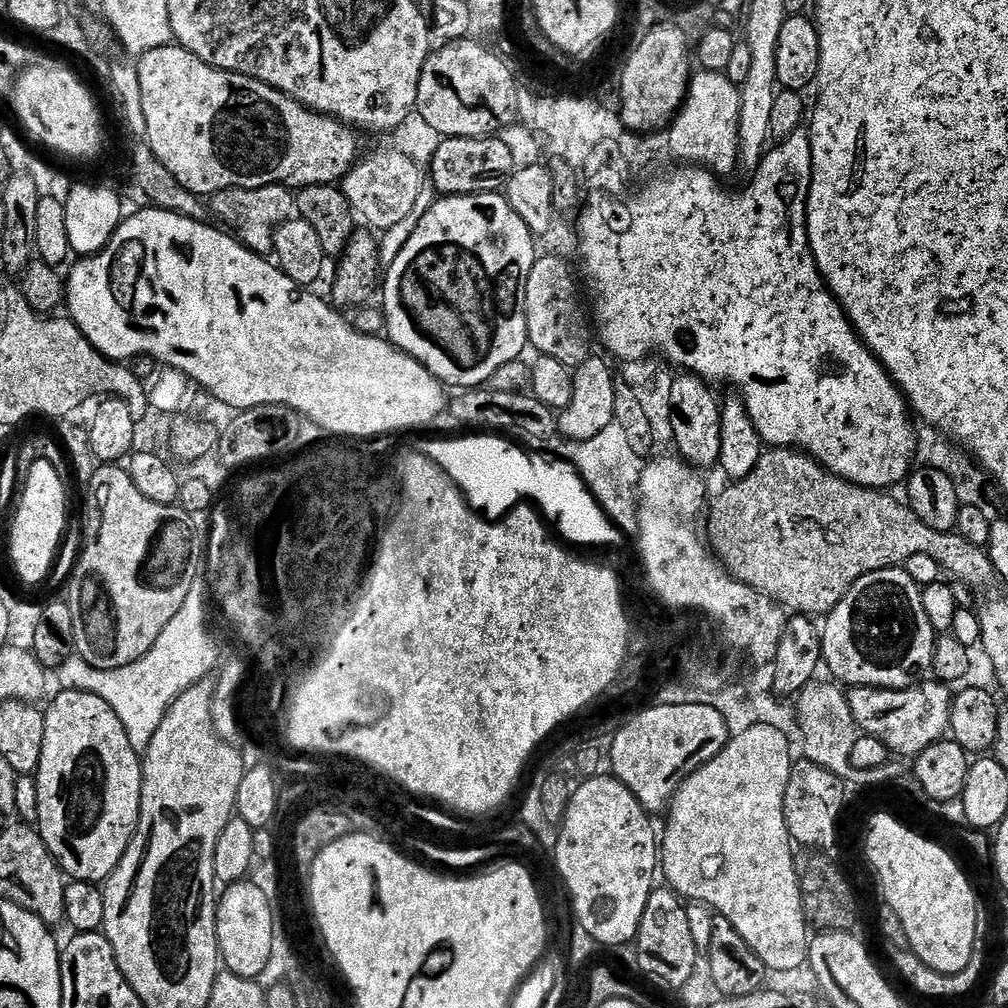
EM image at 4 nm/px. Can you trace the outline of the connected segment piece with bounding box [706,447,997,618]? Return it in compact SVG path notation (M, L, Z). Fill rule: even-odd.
M769 447L760 455L758 466L741 480L729 483L729 488L724 488L711 501L710 507L707 509L708 516L708 532L706 528L706 540L710 545L715 557L721 564L727 568L728 573L740 580L746 586L750 586L754 590L758 590L762 594L766 594L775 604L779 604L781 608L792 614L799 614L809 618L827 617L828 613L834 610L834 606L838 606L838 602L842 602L842 598L846 598L846 594L850 590L850 586L854 586L854 582L858 582L858 578L862 578L866 574L874 574L874 570L882 570L883 568L899 568L907 565L907 560L915 561L921 556L929 556L932 562L939 566L941 573L953 576L956 580L961 580L964 584L969 584L972 588L984 588L991 580L997 579L996 567L992 565L991 555L983 547L968 542L966 538L960 536L958 531L939 532L930 526L926 526L926 522L922 522L922 518L918 518L918 514L914 514L914 510L909 508L907 503L898 501L884 490L874 488L863 488L857 484L849 484L843 480L841 476L835 476L833 472L828 472L818 461L813 460L806 452L799 451L794 448L774 448Z

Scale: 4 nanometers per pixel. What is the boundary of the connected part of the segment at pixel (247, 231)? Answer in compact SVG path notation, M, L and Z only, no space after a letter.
M271 184L261 188L231 188L215 192L210 198L210 212L217 216L219 223L225 229L231 230L241 244L245 244L251 252L268 254L274 246L274 234L287 220L293 219L296 212L296 197L293 189L285 188L283 184Z

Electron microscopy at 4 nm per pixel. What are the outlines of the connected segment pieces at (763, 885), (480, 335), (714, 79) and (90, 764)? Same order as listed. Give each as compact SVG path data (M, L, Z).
M758 724L750 726L746 734L738 734L737 736L731 737L728 745L713 760L706 762L698 771L684 779L684 785L672 797L671 805L666 812L668 825L665 826L664 832L662 828L662 843L658 848L658 864L662 869L663 879L664 876L668 879L665 880L667 887L677 892L685 901L707 904L713 913L725 916L730 922L730 926L734 926L734 930L738 930L738 934L742 934L742 942L746 942L746 946L750 946L750 950L754 950L754 954L758 954L758 958L762 958L764 967L769 973L796 972L800 967L803 969L808 962L810 925L808 919L804 917L800 880L796 876L797 857L795 855L792 856L794 841L792 835L788 832L786 818L784 817L786 782L790 782L792 765L793 761L788 733L783 727Z
M481 192L479 195L446 196L435 201L426 211L426 216L418 223L418 228L402 247L398 258L394 259L391 266L386 269L386 275L382 280L382 292L384 288L384 302L382 309L385 317L387 339L405 352L410 358L414 358L435 380L452 390L476 390L487 385L496 370L501 369L507 363L521 359L525 354L524 348L529 347L528 323L526 322L526 278L530 278L530 270L534 266L538 255L537 237L532 235L526 222L518 218L518 214L508 205L507 199L496 192Z
M701 69L689 80L688 94L684 105L669 125L666 134L669 140L667 151L680 159L681 163L697 164L718 176L730 174L733 170L736 170L739 159L740 116L741 96L739 85L730 82L725 73L708 72Z
M89 692L57 693L44 712L46 735L42 738L42 758L34 773L38 786L38 831L65 877L100 884L107 881L122 854L126 854L139 824L144 781L142 756L130 746L118 714L102 698Z

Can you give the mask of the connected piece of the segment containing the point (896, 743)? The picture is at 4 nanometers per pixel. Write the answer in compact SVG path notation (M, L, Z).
M926 680L912 688L877 689L851 687L847 691L857 727L882 742L889 753L912 760L948 733L953 691L937 680Z

